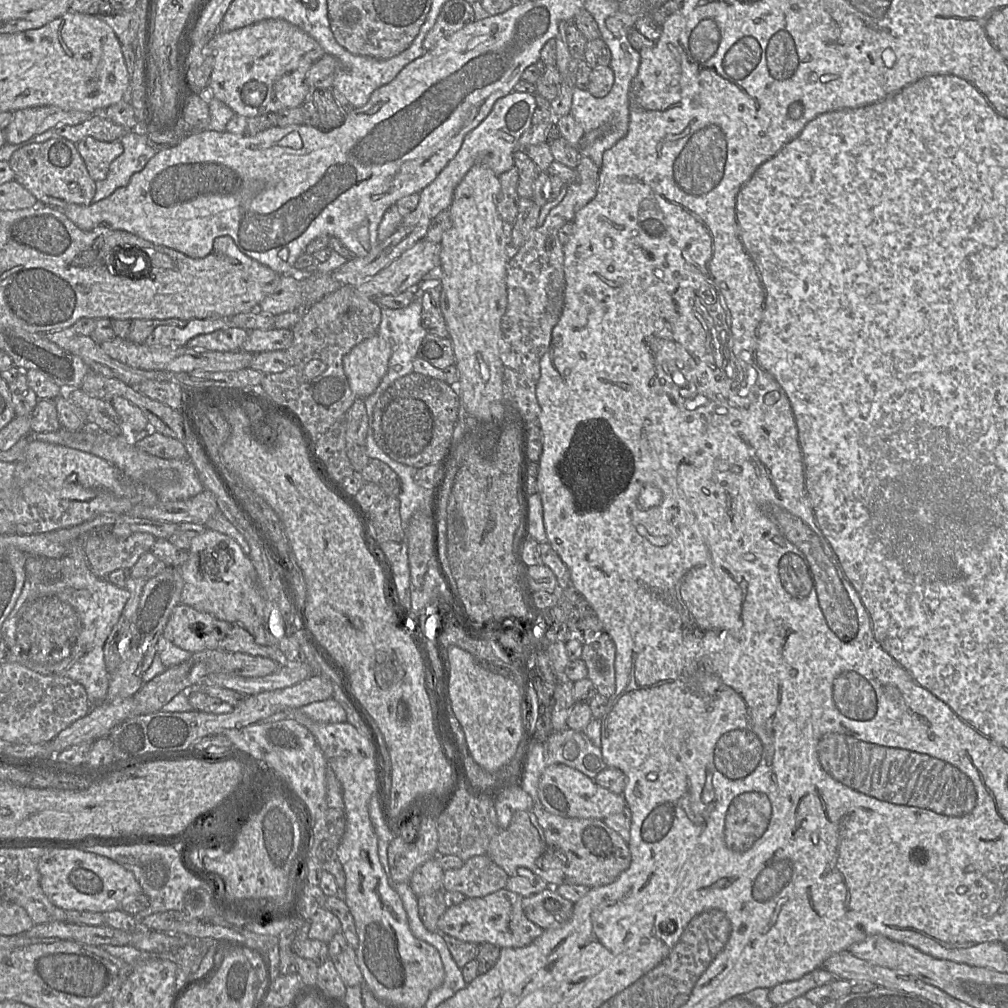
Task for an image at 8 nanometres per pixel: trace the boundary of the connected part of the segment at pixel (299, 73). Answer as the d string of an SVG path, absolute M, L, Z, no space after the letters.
M267 19L229 32L218 32L209 40L213 69L208 91L237 115L246 118L278 113L300 107L310 96L311 89L305 81L306 73L325 52L319 43L299 27L282 19Z

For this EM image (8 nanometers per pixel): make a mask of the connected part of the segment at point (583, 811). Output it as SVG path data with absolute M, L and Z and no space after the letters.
M553 764L543 771L538 783L538 797L547 811L566 818L603 820L626 808L626 801L622 794L613 793L597 785L593 779L565 764Z

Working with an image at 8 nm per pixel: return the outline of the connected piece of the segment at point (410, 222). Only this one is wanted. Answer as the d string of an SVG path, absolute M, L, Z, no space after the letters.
M511 91L499 98L488 116L469 132L455 157L440 174L420 192L420 200L414 211L402 218L400 226L415 226L419 222L432 220L441 211L450 207L456 187L467 172L478 163L490 168L497 176L510 170L514 165L514 152L521 135L532 126L536 108L535 94Z

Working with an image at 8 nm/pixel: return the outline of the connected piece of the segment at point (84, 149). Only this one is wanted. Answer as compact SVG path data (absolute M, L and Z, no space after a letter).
M93 137L83 138L76 143L76 147L95 182L106 178L111 162L124 150L120 140L104 142Z

